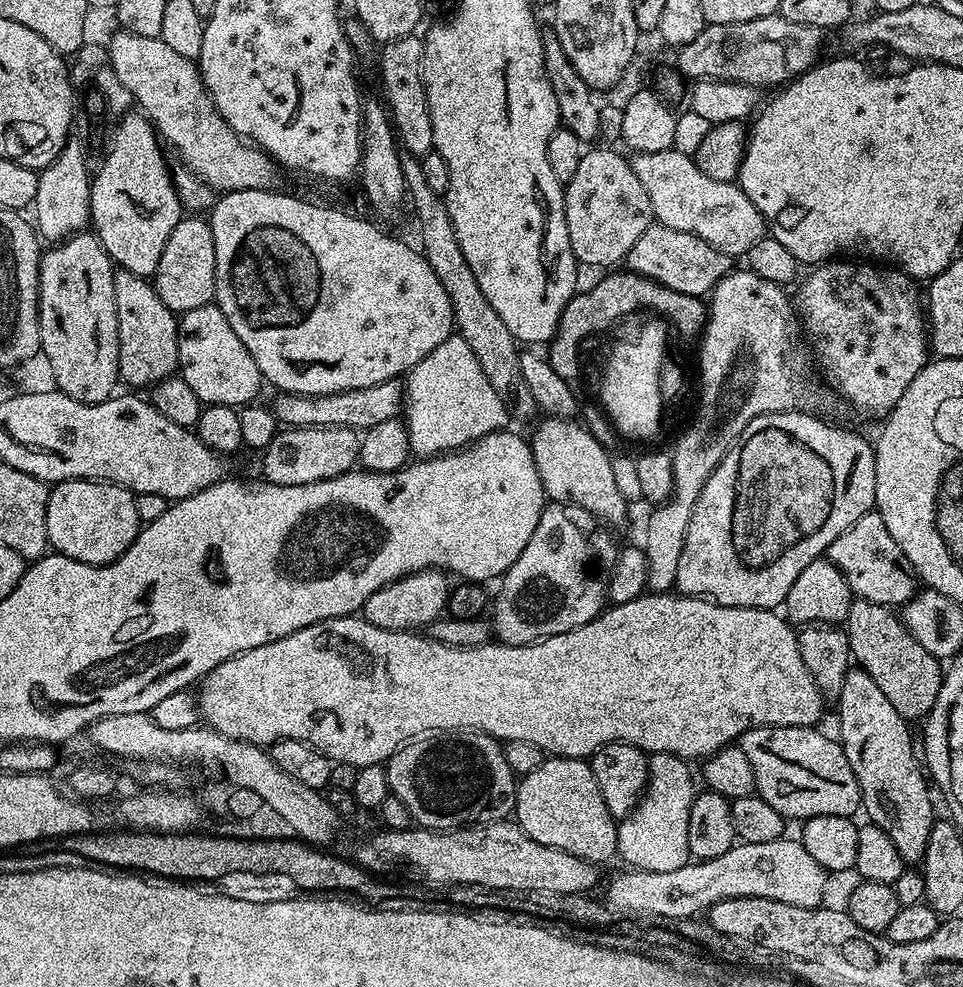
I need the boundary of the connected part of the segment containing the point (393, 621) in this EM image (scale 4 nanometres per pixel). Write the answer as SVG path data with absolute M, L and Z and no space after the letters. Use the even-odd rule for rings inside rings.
M425 568L422 572L412 572L400 580L392 580L386 586L374 590L370 598L366 598L362 609L363 619L382 630L410 632L427 629L447 609L450 591L447 579L449 577L443 571Z

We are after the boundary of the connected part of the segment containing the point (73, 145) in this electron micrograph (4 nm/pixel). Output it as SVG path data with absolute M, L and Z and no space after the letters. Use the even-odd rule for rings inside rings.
M76 138L69 139L68 145L60 151L58 158L54 158L54 162L50 162L45 168L39 169L38 194L34 201L34 227L37 233L45 241L59 242L75 233L85 231L92 218L91 189L92 181L80 141Z

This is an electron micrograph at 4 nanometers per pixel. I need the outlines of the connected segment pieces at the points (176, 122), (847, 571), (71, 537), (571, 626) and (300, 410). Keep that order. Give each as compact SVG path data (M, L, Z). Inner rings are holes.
M116 30L106 47L118 82L126 86L139 111L152 121L157 133L172 143L184 159L183 167L217 193L234 190L271 189L277 165L267 152L240 136L218 114L200 77L197 61L182 58L159 36L146 38L133 32Z
M875 510L862 514L852 528L838 534L838 538L830 542L826 558L842 570L853 597L885 606L902 606L918 591L918 577L912 571L906 554L902 554L902 546L890 538L886 522L882 522Z
M61 480L48 493L46 534L59 555L87 564L109 564L136 540L142 525L136 497L120 484L102 480Z
M548 502L545 503L542 514L538 518L538 526L534 530L534 534L530 534L530 542L526 542L526 550L522 550L522 554L514 562L514 566L510 566L499 581L500 593L495 593L494 599L490 604L490 621L495 639L502 644L535 644L537 640L544 640L547 636L554 634L566 634L570 630L574 630L578 626L586 626L586 622L596 619L606 607L608 600L608 583L612 577L613 570L616 569L616 558L618 555L618 543L611 536L609 525L596 519L596 515L590 510L586 510L582 506L571 502Z
M403 379L378 382L378 386L366 386L362 390L342 390L334 394L318 394L317 396L299 396L293 392L280 392L276 401L271 401L270 407L277 425L289 428L355 428L367 430L379 426L382 422L390 422L401 415L404 406Z

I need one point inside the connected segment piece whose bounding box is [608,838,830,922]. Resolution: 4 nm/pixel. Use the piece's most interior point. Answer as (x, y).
(783, 870)

